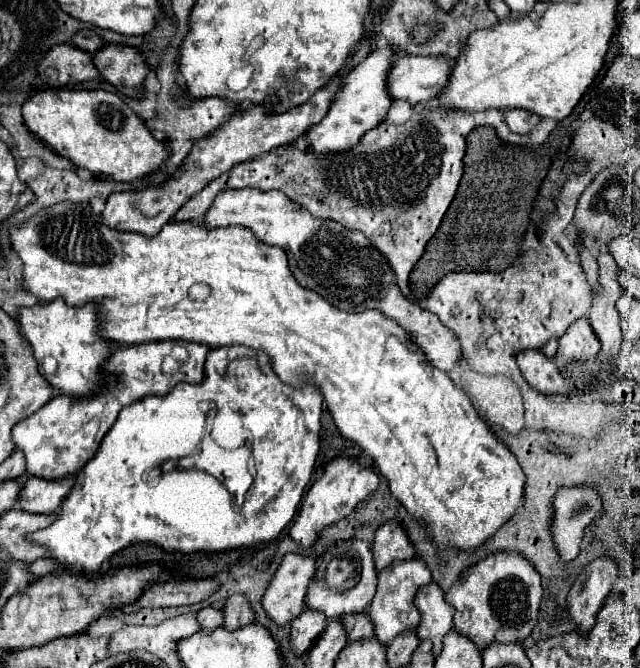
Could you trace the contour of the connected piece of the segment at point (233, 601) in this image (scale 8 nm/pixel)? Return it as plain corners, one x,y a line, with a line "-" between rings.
232,595
224,605
224,627
228,631
234,631
252,621
254,621
254,611
250,607
250,601
244,595

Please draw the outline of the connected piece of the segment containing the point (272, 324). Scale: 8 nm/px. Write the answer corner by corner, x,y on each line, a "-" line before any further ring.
56,203
48,209
38,211
28,221
20,223
18,227
10,227
10,243
12,249
22,259
22,287
24,291
32,293
42,303
52,301
56,297
62,297
70,307
82,307
86,303
94,303
98,307
98,319
100,319
100,335
116,345
136,345
146,341
164,341
164,339
184,339
194,343
204,343
208,347
226,347
226,345
246,345
250,349
262,349
270,355
272,367
280,381
300,387
304,381
316,381
322,389
324,401
328,403
328,411
334,417
336,427
340,433
348,439
352,439
358,447
362,447
376,463
380,473
388,479
390,491
400,503
420,521
426,523
428,531
432,533
438,547
458,547
466,551
474,551
480,543
490,539
498,527
502,527
520,507
522,507
522,495
524,495
524,473
516,461
516,457
506,451
506,447
494,437
494,433
488,429
488,425
478,417
476,409
472,407
468,395
458,389
448,373
438,371
430,365
422,349
410,341
406,331
392,323
388,317
384,317
380,311
364,311
364,313
344,313
318,297
314,291
298,287
298,281
288,269
286,255
280,247
268,247
262,245
254,233
246,227
222,227
206,231
200,223
192,221
170,221
162,227
162,231
156,237
146,237
132,231
116,231
102,223
102,215
94,213
90,203

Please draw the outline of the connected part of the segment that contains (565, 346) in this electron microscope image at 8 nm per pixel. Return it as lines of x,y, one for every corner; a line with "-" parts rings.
578,319
570,331
566,331
566,335
562,339
558,339
560,347
558,347
558,355
556,355
556,363
558,369
562,371
562,375
568,375
568,367
572,363
586,363
590,361
590,357
596,357
600,351
600,343
598,337
594,335
594,331
590,329
588,319

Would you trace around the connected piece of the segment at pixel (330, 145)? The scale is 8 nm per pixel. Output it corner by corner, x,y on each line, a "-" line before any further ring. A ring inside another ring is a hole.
382,47
372,51
362,63
358,63
354,69
346,73
336,97
330,103
326,117
320,123
308,127
306,131
308,149
314,155
332,155
356,147
360,143
360,137
384,119
392,105
392,99
386,89
386,75
394,59
396,53
390,47

